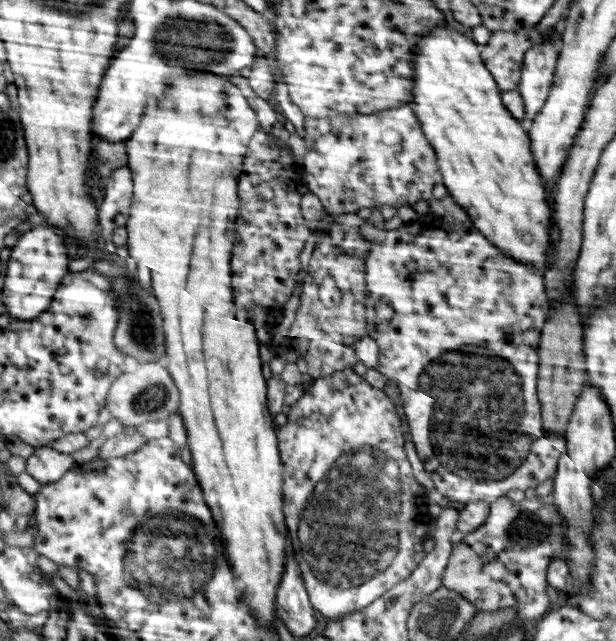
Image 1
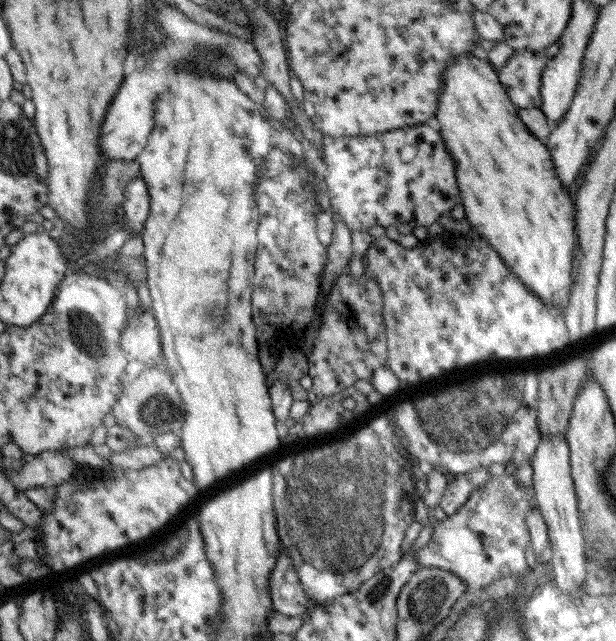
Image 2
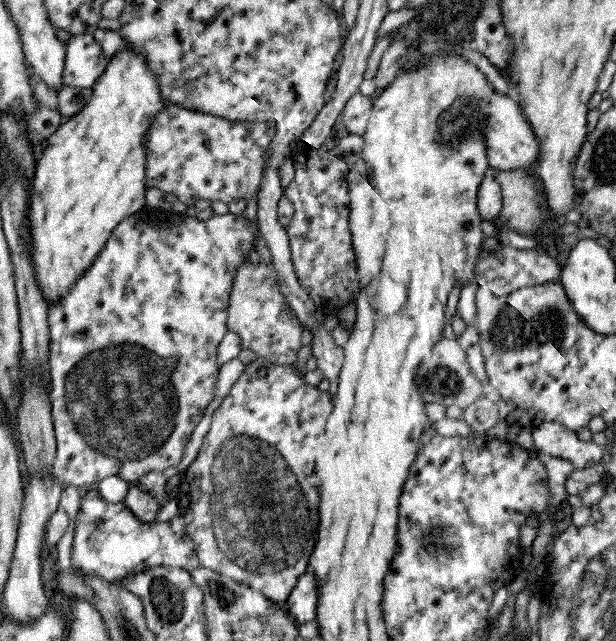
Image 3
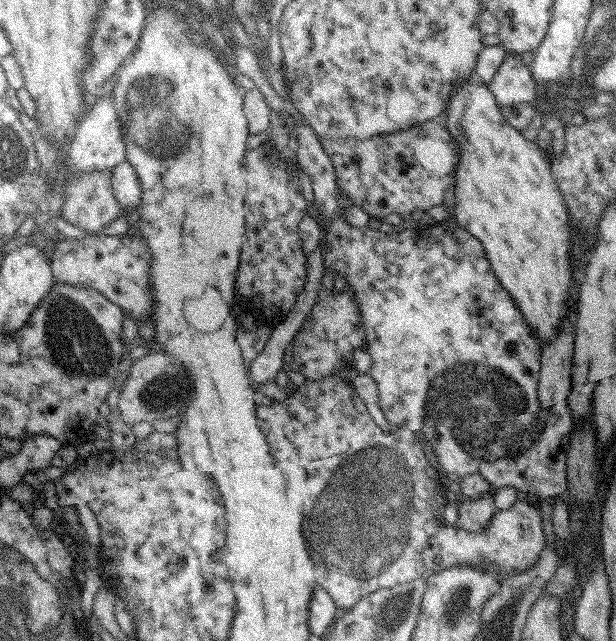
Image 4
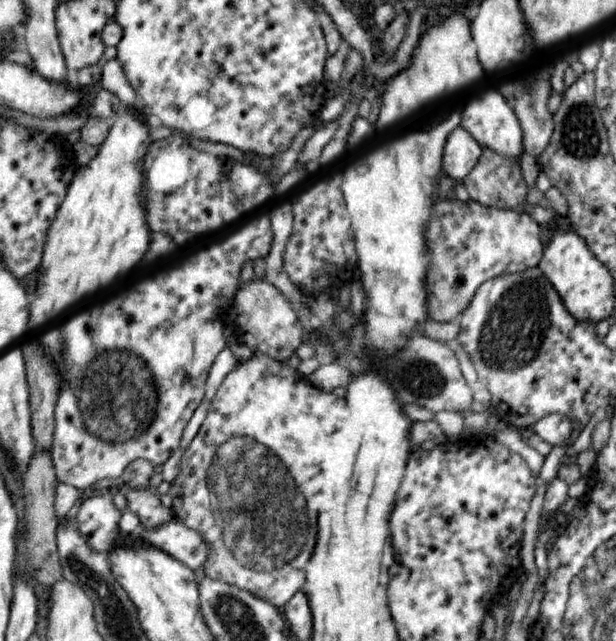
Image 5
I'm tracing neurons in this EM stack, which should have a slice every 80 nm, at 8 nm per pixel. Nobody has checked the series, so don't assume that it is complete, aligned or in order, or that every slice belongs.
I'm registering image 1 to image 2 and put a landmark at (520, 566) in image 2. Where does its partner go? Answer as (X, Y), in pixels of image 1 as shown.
(539, 590)

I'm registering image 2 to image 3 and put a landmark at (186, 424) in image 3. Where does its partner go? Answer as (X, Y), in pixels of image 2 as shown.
(408, 411)

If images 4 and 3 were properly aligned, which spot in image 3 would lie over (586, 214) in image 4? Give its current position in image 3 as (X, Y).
(6, 199)

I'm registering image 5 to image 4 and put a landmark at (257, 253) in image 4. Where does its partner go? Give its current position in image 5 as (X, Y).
(333, 227)

